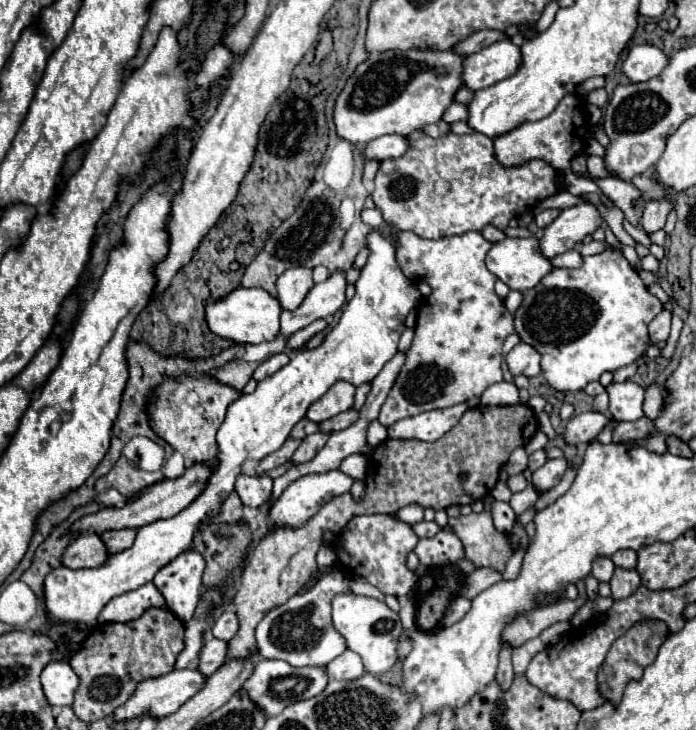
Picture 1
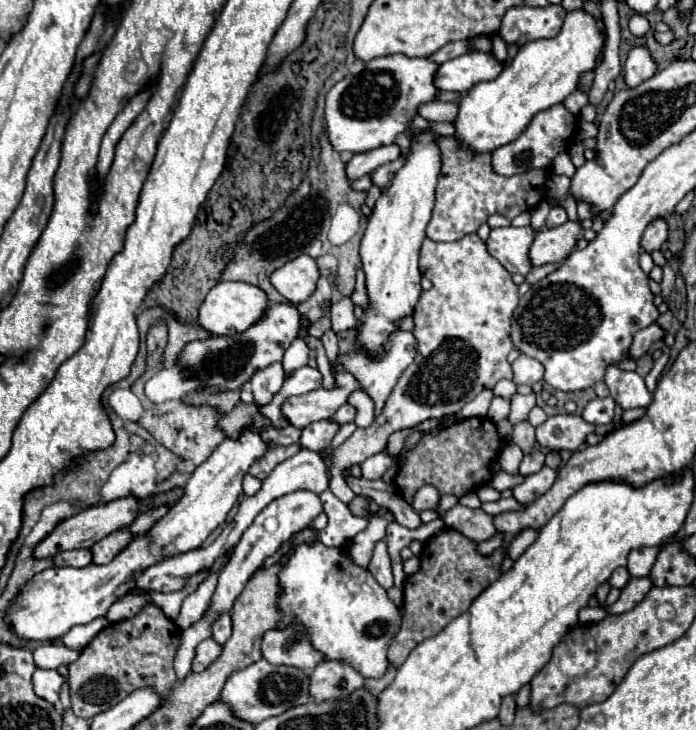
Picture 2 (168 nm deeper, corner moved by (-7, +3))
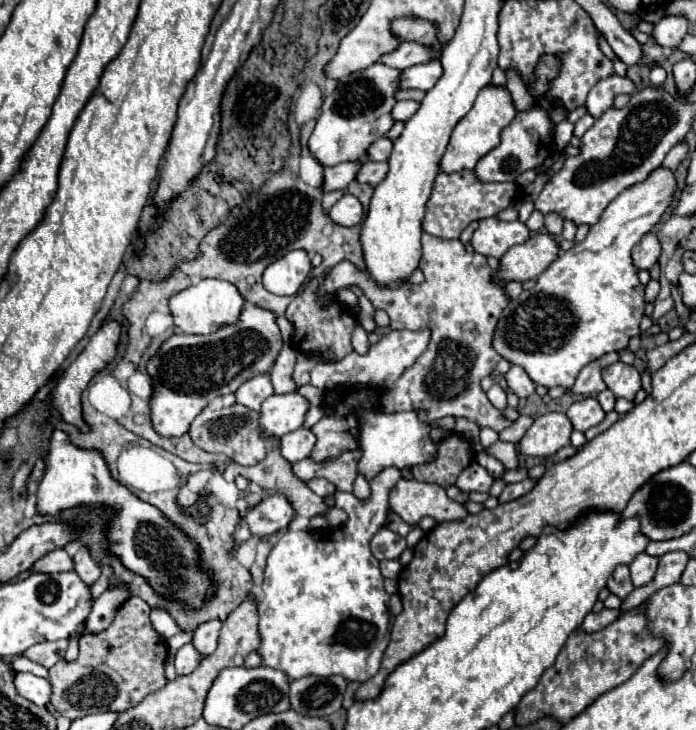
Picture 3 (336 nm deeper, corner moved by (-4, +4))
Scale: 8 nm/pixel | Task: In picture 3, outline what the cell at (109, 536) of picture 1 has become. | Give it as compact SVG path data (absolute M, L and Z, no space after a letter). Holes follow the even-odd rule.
M79 547L79 551L73 555L73 565L75 565L75 573L83 579L85 585L93 585L101 575L99 565L95 565L95 561L91 559L85 547Z

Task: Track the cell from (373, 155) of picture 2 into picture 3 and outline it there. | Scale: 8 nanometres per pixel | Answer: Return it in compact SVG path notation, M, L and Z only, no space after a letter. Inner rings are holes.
M353 161L341 163L337 167L325 167L323 169L323 191L345 191L347 185L355 179L357 167Z

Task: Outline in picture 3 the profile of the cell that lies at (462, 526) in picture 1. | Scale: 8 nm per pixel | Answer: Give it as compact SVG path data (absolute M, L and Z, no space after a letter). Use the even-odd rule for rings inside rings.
M399 479L393 485L389 493L389 507L409 525L419 523L425 515L433 517L437 523L465 519L467 515L467 509L461 503L449 499L441 485L407 479Z

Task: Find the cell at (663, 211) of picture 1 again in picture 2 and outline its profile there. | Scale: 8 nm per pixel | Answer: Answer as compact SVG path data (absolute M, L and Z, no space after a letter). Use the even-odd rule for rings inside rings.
M656 218L652 220L646 230L644 230L644 236L642 236L642 248L646 252L652 252L652 250L658 250L664 240L668 238L668 224L664 218Z

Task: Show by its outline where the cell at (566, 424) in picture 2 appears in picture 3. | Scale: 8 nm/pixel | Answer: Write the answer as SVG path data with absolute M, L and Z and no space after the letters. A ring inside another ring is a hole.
M545 413L527 429L523 439L517 443L517 451L531 457L549 457L571 443L571 431L573 425L565 413Z

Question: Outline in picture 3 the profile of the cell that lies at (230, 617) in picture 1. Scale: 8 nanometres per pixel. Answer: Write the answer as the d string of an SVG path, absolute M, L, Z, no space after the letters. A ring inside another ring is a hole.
M209 621L209 623L203 623L195 633L193 633L193 639L191 639L191 645L197 649L197 653L201 657L209 657L215 649L217 649L217 635L221 631L221 623L217 621Z

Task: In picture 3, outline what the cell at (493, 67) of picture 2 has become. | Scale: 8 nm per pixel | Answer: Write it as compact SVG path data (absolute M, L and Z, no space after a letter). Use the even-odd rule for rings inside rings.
M429 61L421 65L413 65L401 71L399 75L399 89L421 89L429 91L441 77L441 63Z

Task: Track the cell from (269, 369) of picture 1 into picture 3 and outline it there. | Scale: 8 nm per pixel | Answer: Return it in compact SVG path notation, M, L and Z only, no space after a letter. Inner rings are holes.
M257 375L253 379L249 379L249 383L243 383L237 391L235 391L235 403L237 405L245 405L247 409L257 411L257 407L261 407L261 403L273 395L273 387L271 387L271 379L267 375Z

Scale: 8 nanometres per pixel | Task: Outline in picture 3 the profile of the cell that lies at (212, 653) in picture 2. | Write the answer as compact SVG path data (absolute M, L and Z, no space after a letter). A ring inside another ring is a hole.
M187 643L183 645L177 653L175 653L175 671L177 675L189 675L201 661L201 655L197 655L197 651L193 651L193 645Z

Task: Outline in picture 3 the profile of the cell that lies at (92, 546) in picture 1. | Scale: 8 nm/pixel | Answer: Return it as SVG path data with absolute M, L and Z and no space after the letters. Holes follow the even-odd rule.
M53 549L45 553L31 567L33 573L61 573L61 571L71 571L71 569L73 569L73 559L65 553L65 549Z

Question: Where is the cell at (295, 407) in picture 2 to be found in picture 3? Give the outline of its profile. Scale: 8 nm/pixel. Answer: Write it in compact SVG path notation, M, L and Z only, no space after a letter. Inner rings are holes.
M297 393L271 395L259 409L261 437L281 439L285 433L299 429L305 421L307 409L309 403Z

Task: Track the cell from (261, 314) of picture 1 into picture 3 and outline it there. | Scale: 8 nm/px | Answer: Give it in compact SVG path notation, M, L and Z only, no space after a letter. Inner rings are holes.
M203 279L197 285L191 285L183 291L173 293L169 299L169 309L171 309L175 329L189 335L213 333L223 325L235 323L243 305L245 305L245 299L237 295L237 289L231 283L225 283L219 279Z

